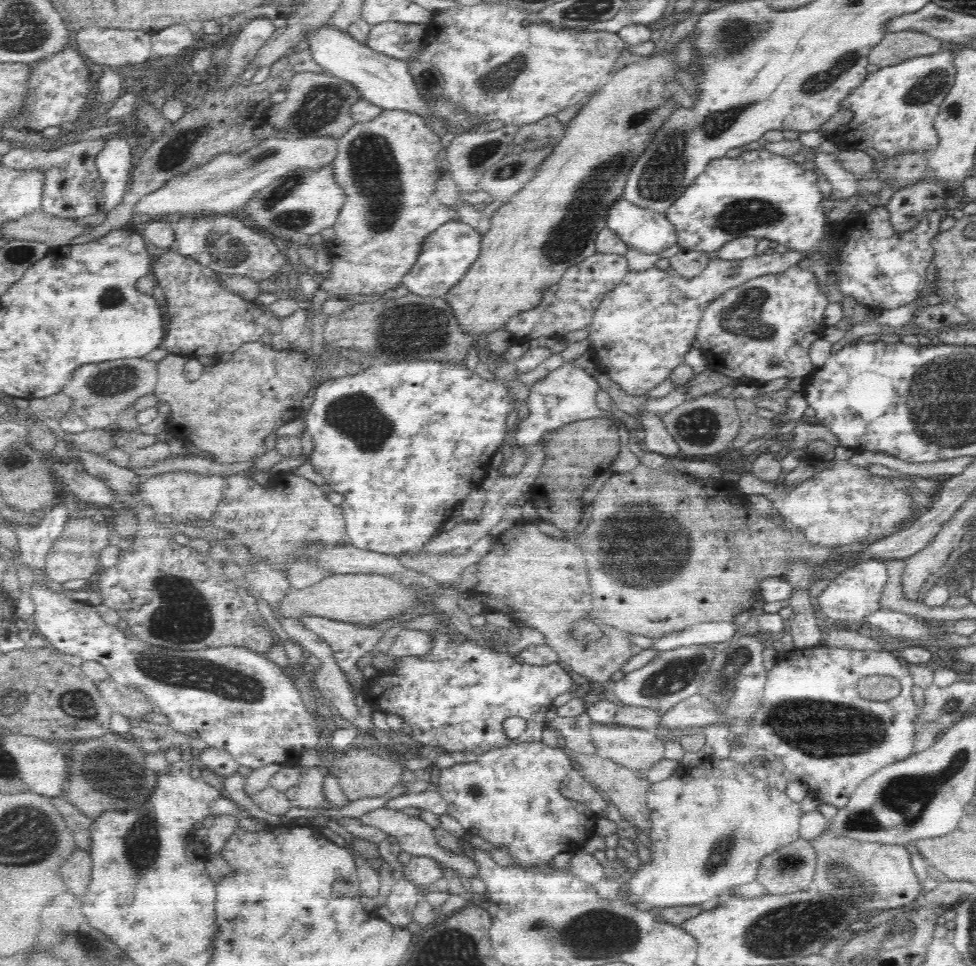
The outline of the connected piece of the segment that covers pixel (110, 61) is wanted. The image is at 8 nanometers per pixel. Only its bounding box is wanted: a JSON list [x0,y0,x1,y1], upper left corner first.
[76,26,152,67]

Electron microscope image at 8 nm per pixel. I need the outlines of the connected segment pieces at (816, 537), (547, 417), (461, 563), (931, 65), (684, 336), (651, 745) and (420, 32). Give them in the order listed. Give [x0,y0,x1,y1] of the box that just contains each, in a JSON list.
[[736,460,915,547],[514,361,610,448],[400,550,478,588],[827,52,956,158],[586,250,806,396],[590,722,665,774],[366,21,427,59]]

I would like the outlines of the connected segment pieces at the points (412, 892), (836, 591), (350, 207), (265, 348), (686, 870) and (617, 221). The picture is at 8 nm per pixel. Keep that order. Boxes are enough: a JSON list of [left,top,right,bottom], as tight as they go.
[[375,878,421,928],[817,559,888,628],[320,109,456,297],[155,342,331,463],[626,755,804,910],[606,197,678,254]]

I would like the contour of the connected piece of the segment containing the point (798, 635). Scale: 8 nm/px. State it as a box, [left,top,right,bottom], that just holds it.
[787,591,822,649]

